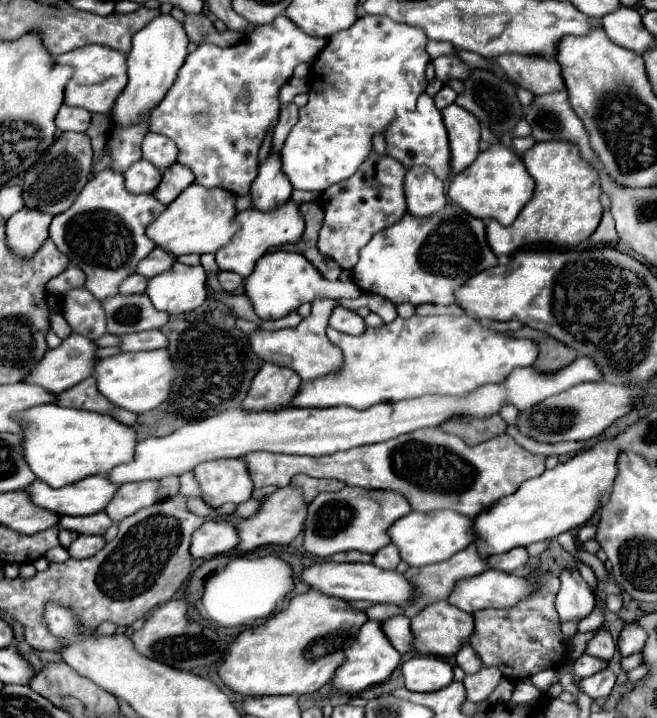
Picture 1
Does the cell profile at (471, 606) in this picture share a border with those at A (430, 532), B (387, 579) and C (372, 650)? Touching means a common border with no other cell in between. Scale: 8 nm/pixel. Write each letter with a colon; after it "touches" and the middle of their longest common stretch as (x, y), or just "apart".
A: apart
B: apart
C: apart

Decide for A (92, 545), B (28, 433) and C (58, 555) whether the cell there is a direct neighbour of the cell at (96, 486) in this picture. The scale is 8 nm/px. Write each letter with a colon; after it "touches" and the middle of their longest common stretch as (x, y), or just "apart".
A: apart
B: touches (68, 483)
C: apart

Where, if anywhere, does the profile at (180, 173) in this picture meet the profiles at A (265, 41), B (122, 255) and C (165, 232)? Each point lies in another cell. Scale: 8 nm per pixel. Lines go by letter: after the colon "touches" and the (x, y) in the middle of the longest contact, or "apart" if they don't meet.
A: touches (189, 167)
B: touches (158, 199)
C: touches (180, 193)

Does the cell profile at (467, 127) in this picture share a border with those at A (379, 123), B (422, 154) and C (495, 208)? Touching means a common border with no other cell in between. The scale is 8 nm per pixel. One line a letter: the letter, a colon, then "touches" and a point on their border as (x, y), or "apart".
A: apart
B: touches (448, 140)
C: touches (468, 165)

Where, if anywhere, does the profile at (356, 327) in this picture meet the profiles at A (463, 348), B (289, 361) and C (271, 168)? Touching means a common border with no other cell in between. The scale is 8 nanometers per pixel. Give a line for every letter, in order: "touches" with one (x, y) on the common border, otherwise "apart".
A: touches (346, 333)
B: touches (330, 315)
C: apart

